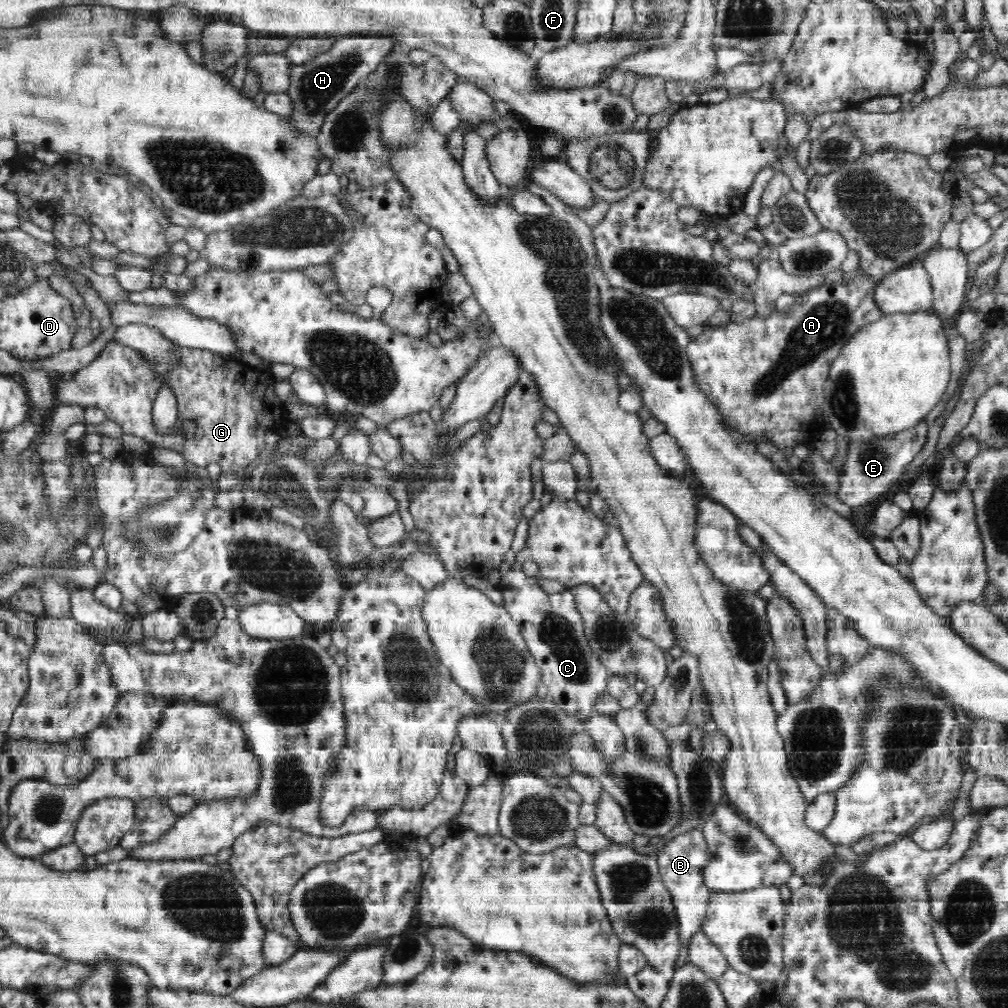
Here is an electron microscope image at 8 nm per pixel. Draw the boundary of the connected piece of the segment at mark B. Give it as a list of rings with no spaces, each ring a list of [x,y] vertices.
[[[699,828],[691,829],[669,841],[664,849],[657,853],[658,870],[660,876],[672,897],[676,911],[677,930],[680,933],[680,956],[674,968],[684,966],[687,962],[687,948],[690,946],[691,936],[701,930],[701,924],[708,908],[711,890],[703,881],[703,868],[708,864],[711,855],[708,851],[708,842],[703,831]]]

